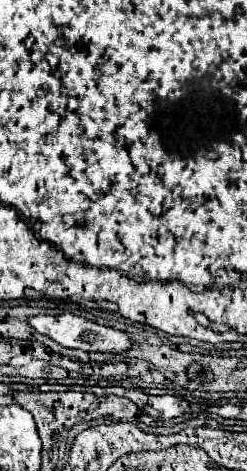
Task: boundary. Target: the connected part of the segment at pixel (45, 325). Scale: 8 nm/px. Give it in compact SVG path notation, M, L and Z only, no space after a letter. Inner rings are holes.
M63 313L63 315L35 315L27 317L27 323L57 341L63 347L81 349L81 351L127 351L131 347L131 341L123 331L103 327L95 321L87 321L79 315Z

